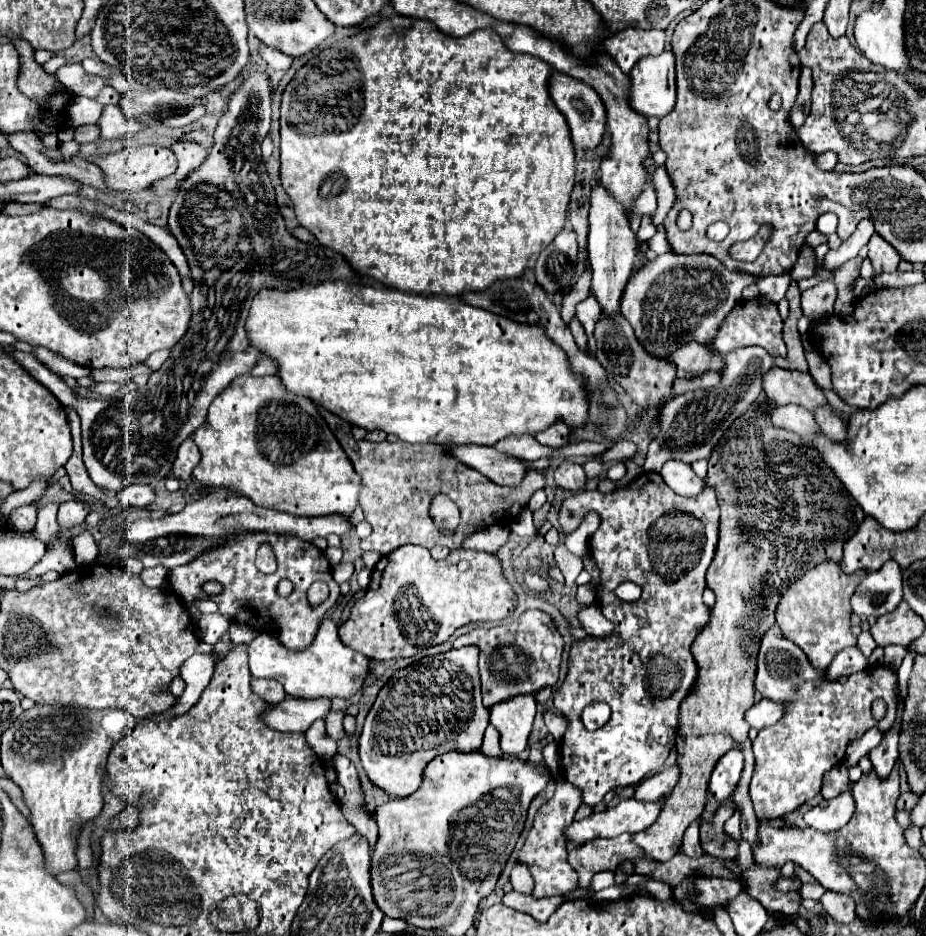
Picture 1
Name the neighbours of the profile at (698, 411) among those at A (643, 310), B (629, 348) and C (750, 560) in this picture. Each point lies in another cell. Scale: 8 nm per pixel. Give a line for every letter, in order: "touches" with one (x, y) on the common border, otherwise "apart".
A: apart
B: touches (664, 401)
C: touches (726, 429)

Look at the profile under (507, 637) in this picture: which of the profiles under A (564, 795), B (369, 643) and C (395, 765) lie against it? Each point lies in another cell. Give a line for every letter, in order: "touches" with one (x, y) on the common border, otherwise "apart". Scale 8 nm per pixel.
A: apart
B: touches (503, 622)
C: touches (478, 672)

